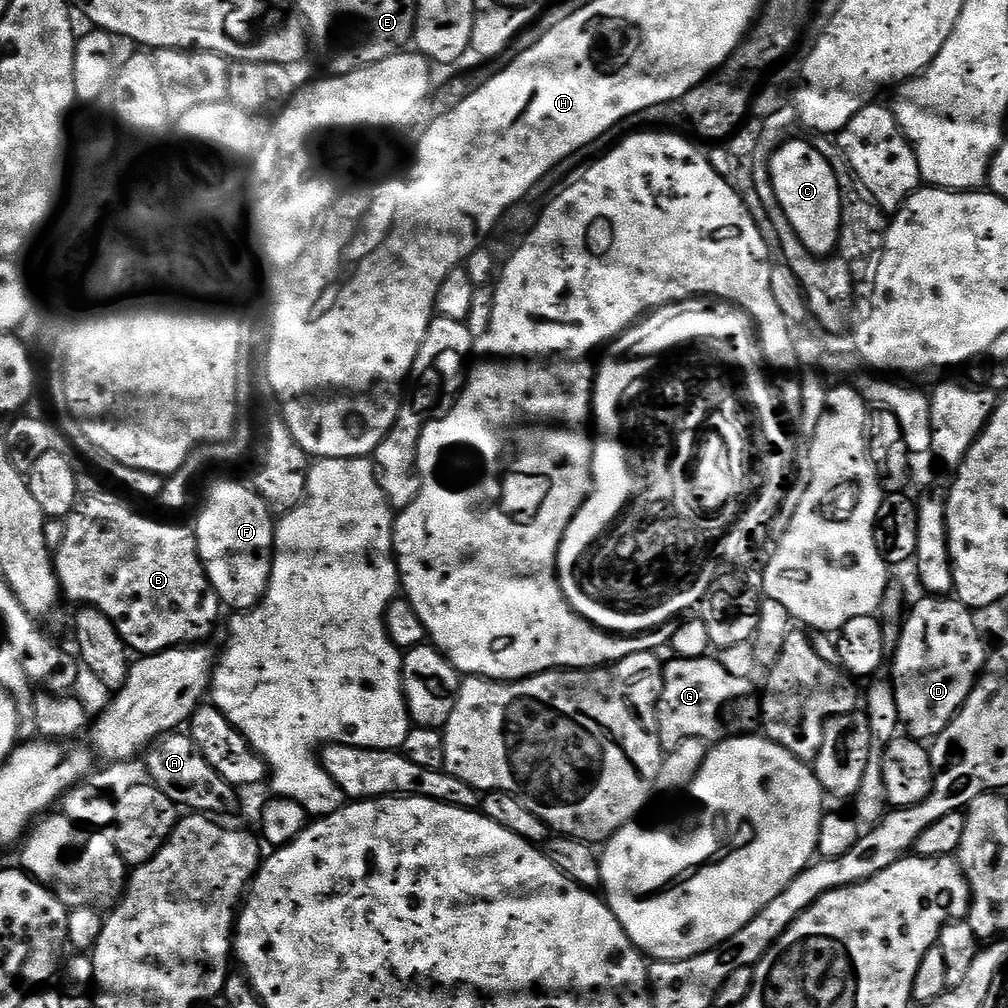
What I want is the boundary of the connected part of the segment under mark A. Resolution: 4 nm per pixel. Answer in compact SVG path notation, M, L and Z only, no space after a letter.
M184 732L171 733L161 737L146 753L146 768L151 783L160 788L179 807L196 814L220 814L230 812L238 804L237 789L224 780L208 762Z

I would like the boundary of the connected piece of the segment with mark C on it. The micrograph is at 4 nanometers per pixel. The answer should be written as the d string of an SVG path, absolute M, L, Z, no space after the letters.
M788 138L772 153L768 169L778 202L806 250L817 257L831 253L840 239L842 202L838 178L834 178L830 162L818 154L815 143Z

